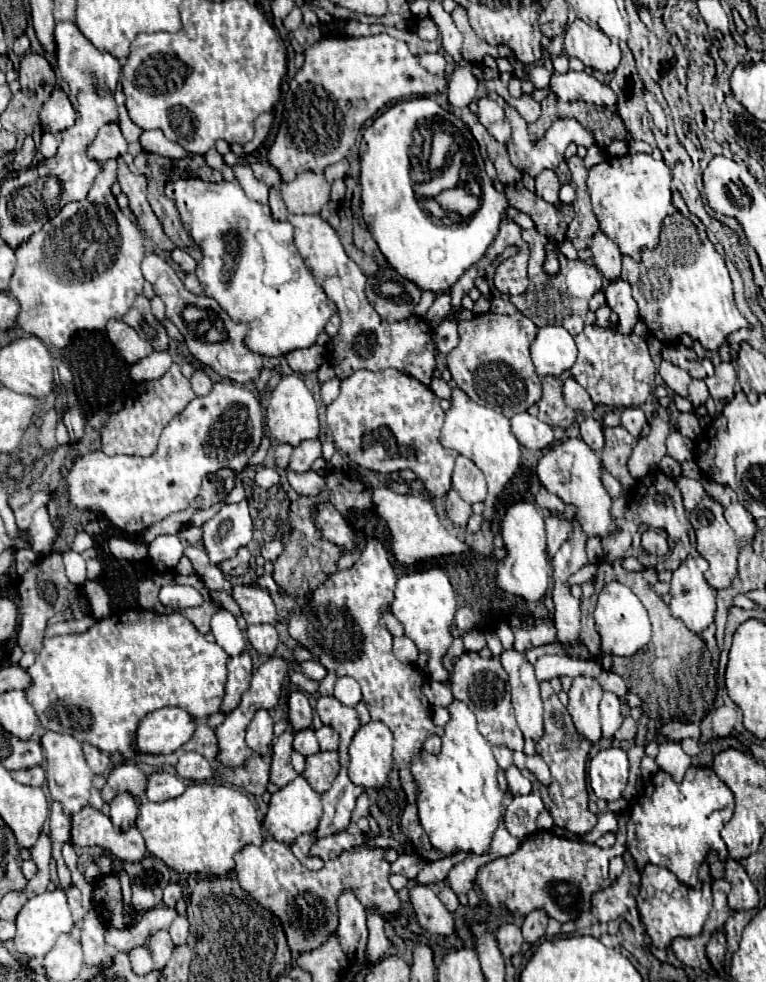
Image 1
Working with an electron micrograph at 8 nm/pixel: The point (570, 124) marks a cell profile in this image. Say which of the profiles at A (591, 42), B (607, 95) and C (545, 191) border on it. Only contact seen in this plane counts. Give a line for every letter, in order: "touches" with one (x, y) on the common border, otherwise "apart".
A: apart
B: apart
C: touches (543, 170)

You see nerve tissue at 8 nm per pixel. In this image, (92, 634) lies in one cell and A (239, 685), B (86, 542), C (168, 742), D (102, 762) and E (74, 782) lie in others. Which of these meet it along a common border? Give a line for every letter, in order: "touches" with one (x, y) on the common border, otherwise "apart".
A: touches (226, 683)
B: apart
C: touches (154, 711)
D: touches (97, 748)
E: touches (65, 733)

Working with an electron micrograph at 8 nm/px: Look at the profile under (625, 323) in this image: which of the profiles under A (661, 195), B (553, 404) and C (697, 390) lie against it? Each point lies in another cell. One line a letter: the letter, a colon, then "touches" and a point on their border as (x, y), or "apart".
A: apart
B: apart
C: apart

